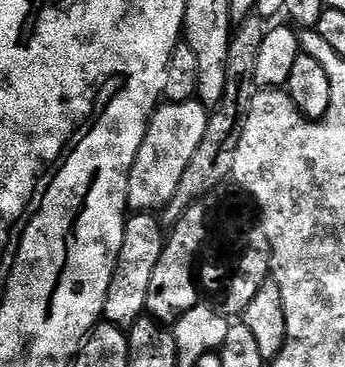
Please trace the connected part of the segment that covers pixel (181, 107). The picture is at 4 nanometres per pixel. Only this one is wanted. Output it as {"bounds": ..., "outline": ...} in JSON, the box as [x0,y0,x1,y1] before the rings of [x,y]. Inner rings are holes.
{"bounds":[127,100,208,212],"outline":[[[198,100],[167,102],[156,109],[147,123],[145,140],[141,140],[141,148],[133,160],[131,174],[127,177],[128,211],[159,212],[162,206],[170,207],[185,167],[189,160],[193,160],[193,152],[197,152],[201,136],[205,136],[208,117],[208,107]]]}

